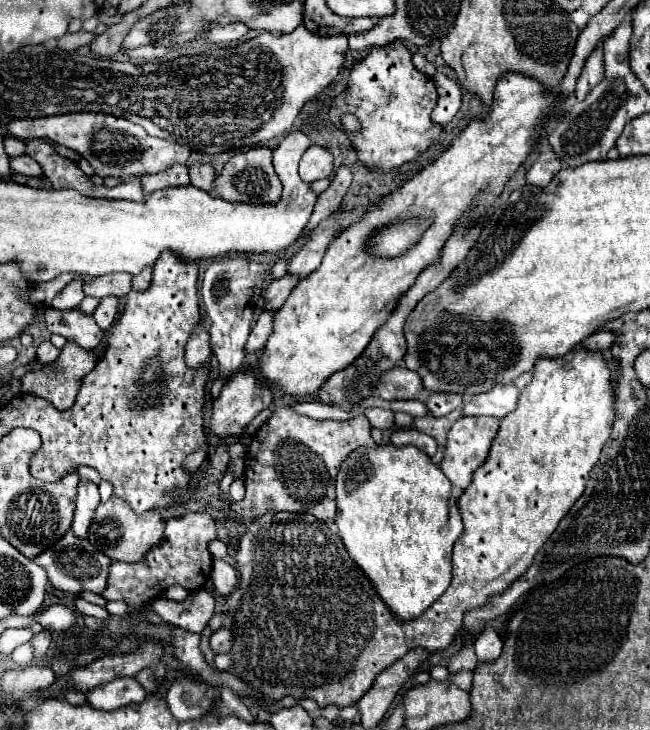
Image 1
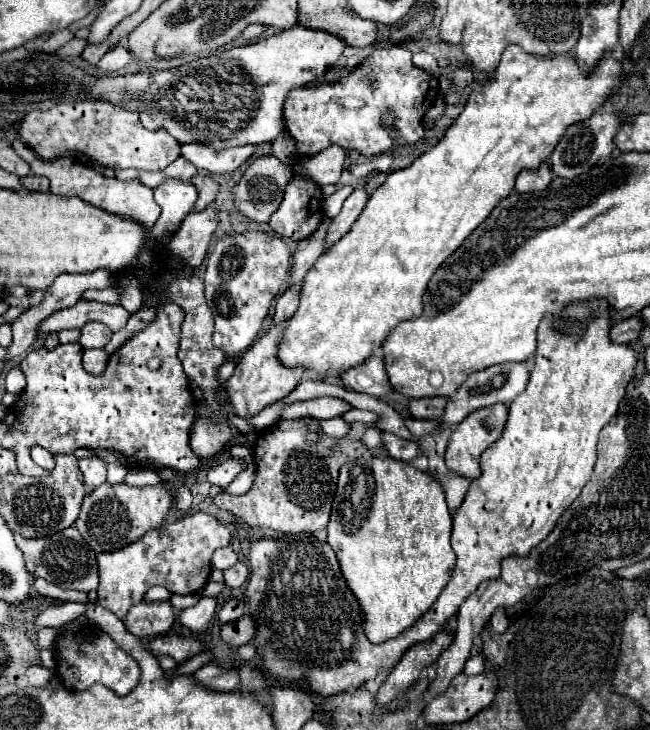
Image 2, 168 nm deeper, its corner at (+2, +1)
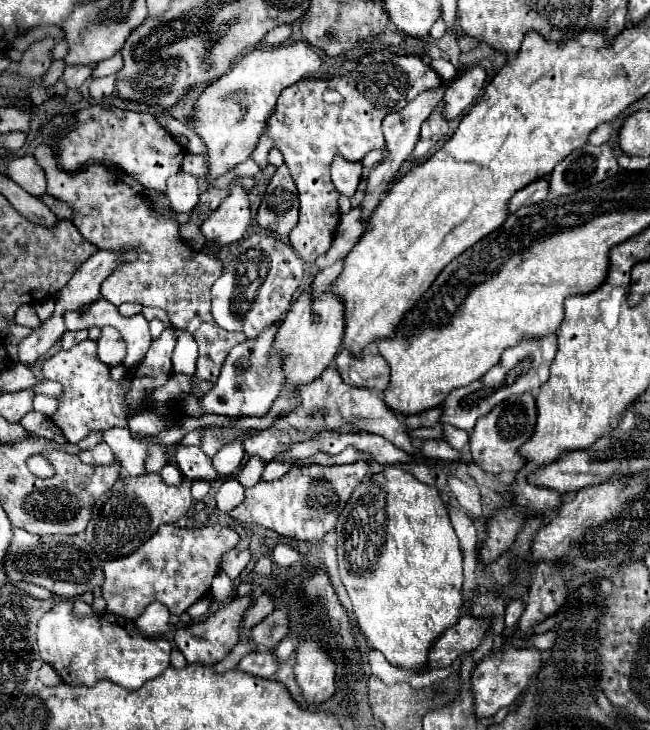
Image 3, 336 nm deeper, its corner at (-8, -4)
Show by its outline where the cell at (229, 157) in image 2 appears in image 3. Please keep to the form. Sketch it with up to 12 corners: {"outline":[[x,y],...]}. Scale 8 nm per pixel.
{"outline":[[368,51],[350,73],[280,93],[250,157],[278,147],[306,263],[340,219],[330,165],[384,149],[382,119],[442,77]]}

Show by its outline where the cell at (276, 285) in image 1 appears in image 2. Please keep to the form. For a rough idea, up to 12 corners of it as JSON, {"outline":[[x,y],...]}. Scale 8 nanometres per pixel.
{"outline":[[328,222],[300,240],[292,254],[290,286],[302,282],[324,252]]}

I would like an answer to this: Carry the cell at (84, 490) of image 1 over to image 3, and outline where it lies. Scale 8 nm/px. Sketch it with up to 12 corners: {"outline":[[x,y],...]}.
{"outline":[[102,441],[78,455],[88,465],[110,465],[112,449]]}

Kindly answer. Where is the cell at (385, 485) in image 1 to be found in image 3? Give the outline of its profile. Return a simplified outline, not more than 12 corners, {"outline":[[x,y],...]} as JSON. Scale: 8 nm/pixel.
{"outline":[[400,467],[354,489],[338,567],[358,627],[428,667],[462,615],[462,551]]}

